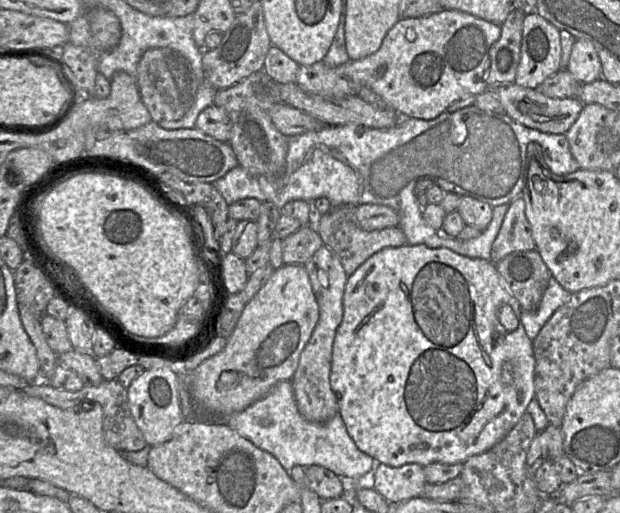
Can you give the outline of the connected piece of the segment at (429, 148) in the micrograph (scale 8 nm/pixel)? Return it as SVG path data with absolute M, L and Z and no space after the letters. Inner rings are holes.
M472 105L455 112L445 111L431 120L398 115L395 126L383 129L356 125L323 126L317 131L288 137L286 167L281 176L254 177L238 165L211 184L219 191L228 206L241 199L255 198L261 203L272 202L281 209L289 201L313 202L320 197L328 198L332 207L363 204L388 206L397 212L398 227L405 234L407 244L424 244L429 248L444 247L471 258L490 260L493 242L500 231L509 204L515 198L522 196L526 163L531 166L532 159L538 161L533 154L528 163L528 145L532 142L540 145L543 161L554 174L564 176L580 169L571 153L566 134L544 133L516 122L506 113L486 111ZM421 179L433 179L434 183L446 192L469 196L491 205L493 217L489 226L480 236L470 240L443 236L443 230L433 229L423 218L423 208L419 205L414 192L416 183Z

